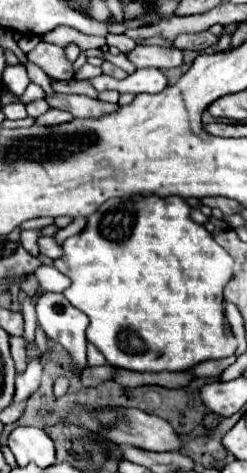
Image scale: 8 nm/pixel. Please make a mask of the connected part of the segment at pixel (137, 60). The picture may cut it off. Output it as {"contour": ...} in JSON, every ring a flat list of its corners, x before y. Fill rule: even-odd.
{"contour":[[138,45,126,53,128,61,136,67,178,67,182,63,182,51,176,47,144,47]]}

